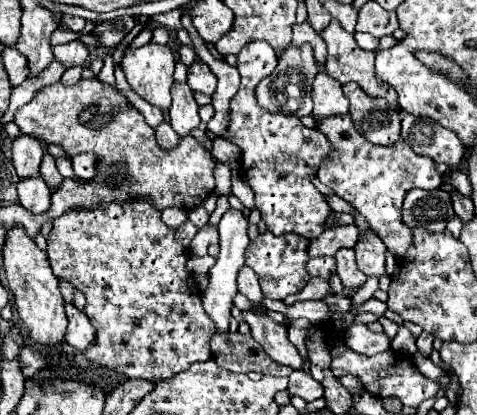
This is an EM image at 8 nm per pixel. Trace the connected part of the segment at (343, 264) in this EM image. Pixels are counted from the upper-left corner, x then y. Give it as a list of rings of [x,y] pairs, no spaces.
[[[341,248],[341,252],[337,252],[335,260],[337,260],[337,274],[345,288],[359,290],[367,282],[367,276],[355,264],[355,254],[351,248]]]

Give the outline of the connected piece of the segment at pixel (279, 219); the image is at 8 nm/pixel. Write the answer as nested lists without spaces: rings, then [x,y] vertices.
[[[249,42],[237,56],[241,74],[239,92],[229,104],[229,128],[223,138],[239,146],[241,172],[255,192],[255,208],[259,208],[269,232],[295,232],[305,238],[319,236],[327,218],[333,214],[327,198],[315,188],[313,178],[317,168],[329,158],[329,138],[317,128],[307,128],[297,116],[273,114],[255,102],[255,86],[277,66],[277,54],[267,42]]]

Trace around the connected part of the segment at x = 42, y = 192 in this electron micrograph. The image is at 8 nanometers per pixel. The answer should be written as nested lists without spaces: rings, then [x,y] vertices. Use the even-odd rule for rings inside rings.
[[[41,176],[21,180],[17,184],[17,192],[19,192],[21,206],[31,210],[33,214],[41,214],[41,212],[49,210],[49,206],[51,206],[51,192],[45,186],[45,182],[41,180]]]

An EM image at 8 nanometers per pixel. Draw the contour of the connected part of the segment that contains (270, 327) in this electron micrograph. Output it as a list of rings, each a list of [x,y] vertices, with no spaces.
[[[243,312],[245,314],[245,322],[251,326],[251,336],[263,346],[263,350],[277,362],[283,366],[291,366],[293,370],[303,370],[303,358],[299,354],[299,350],[289,342],[287,336],[287,326],[285,324],[277,324],[273,322],[269,316],[257,316],[253,312]]]

